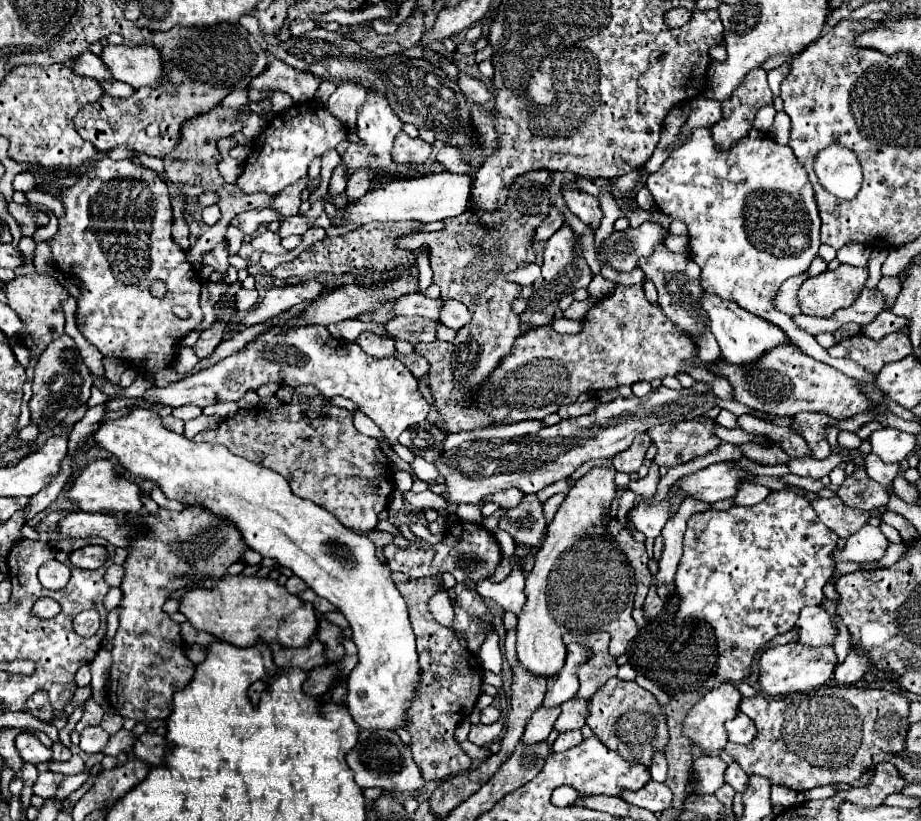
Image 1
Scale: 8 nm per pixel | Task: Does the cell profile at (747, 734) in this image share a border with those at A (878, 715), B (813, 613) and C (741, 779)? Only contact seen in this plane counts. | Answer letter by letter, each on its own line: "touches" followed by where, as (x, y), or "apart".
A: touches (754, 726)
B: apart
C: apart

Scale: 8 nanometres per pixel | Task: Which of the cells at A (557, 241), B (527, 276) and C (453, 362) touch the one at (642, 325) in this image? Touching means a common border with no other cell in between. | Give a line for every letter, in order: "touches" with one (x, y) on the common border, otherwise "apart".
A: touches (537, 327)
B: apart
C: touches (486, 377)

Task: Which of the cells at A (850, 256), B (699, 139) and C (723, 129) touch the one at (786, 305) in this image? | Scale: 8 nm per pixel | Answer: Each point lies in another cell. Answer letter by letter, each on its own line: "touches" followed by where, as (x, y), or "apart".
A: apart
B: touches (777, 295)
C: apart

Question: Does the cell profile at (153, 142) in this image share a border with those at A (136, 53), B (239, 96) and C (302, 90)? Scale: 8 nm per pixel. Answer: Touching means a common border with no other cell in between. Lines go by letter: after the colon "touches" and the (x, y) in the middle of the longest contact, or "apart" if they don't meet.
A: touches (161, 67)
B: touches (228, 94)
C: touches (258, 75)

